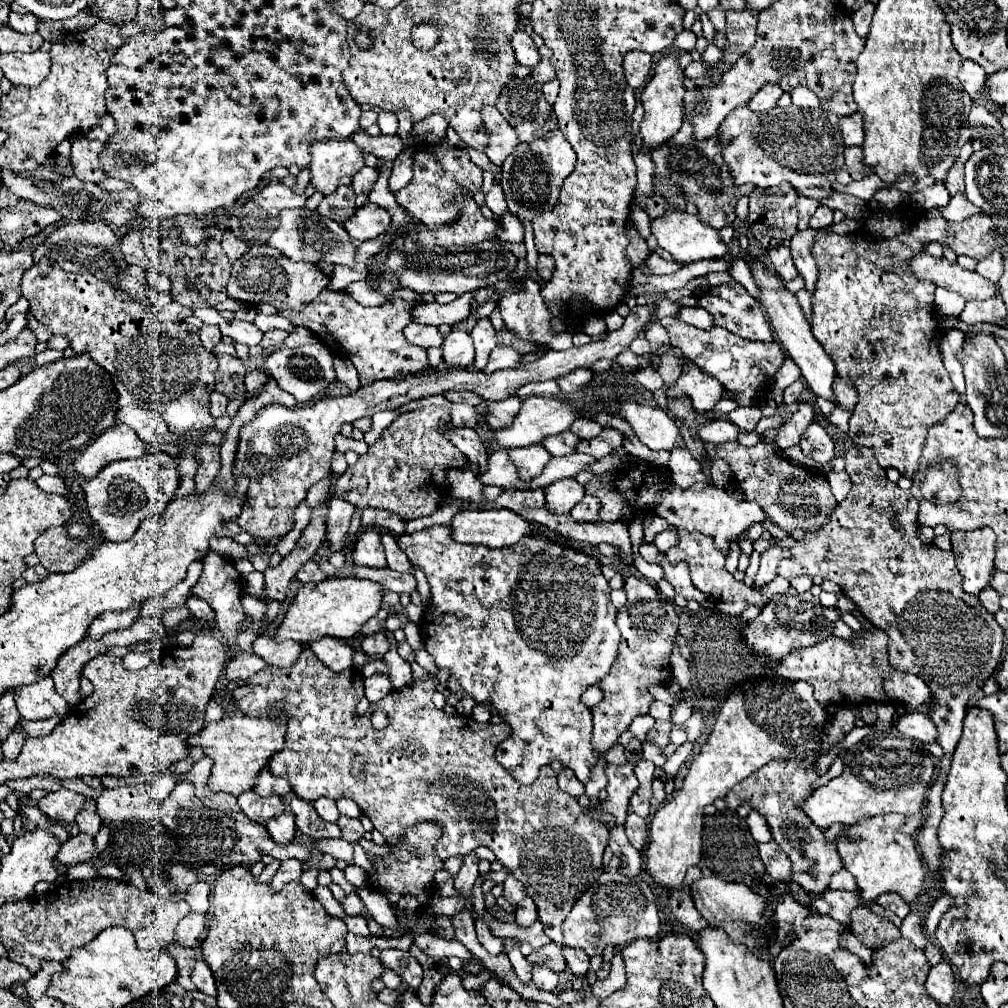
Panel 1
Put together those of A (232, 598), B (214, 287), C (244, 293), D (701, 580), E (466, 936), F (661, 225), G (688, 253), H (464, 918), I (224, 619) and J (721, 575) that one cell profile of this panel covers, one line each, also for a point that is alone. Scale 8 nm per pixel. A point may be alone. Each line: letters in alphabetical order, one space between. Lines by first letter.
A I
B
C
D J
E H
F G

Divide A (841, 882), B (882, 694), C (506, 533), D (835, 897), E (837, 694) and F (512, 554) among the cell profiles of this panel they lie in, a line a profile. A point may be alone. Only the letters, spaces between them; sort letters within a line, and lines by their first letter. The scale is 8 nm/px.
A
B E
C
D
F

